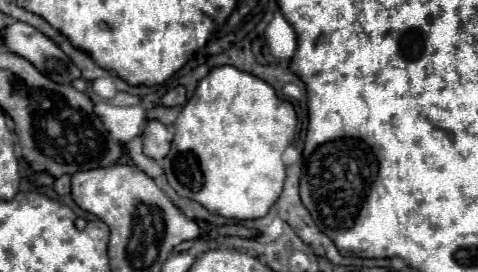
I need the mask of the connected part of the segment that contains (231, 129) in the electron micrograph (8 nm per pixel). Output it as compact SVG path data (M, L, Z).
M218 66L218 68L212 68L208 72L206 78L202 78L194 90L194 96L184 104L184 108L180 110L178 114L178 120L176 120L176 134L174 134L174 140L172 140L172 148L168 152L168 156L162 160L162 168L166 172L166 178L168 178L168 184L184 198L190 198L190 200L196 200L200 202L208 212L212 214L220 214L220 216L226 216L226 218L236 218L236 220L252 220L252 218L262 218L268 214L270 206L278 200L280 192L282 192L282 184L284 184L284 176L286 176L286 166L282 162L282 152L286 150L286 146L292 142L294 138L294 132L296 132L296 112L292 108L292 104L288 100L280 100L276 96L276 90L256 78L254 74L248 74L248 72L242 72L234 66Z

